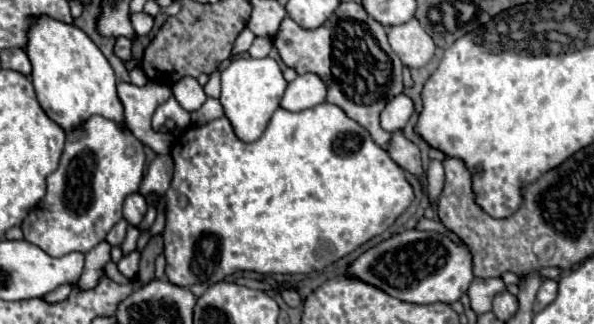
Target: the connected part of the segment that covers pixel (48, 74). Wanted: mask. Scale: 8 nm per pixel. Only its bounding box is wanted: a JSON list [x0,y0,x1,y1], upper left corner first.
[25,17,125,133]

